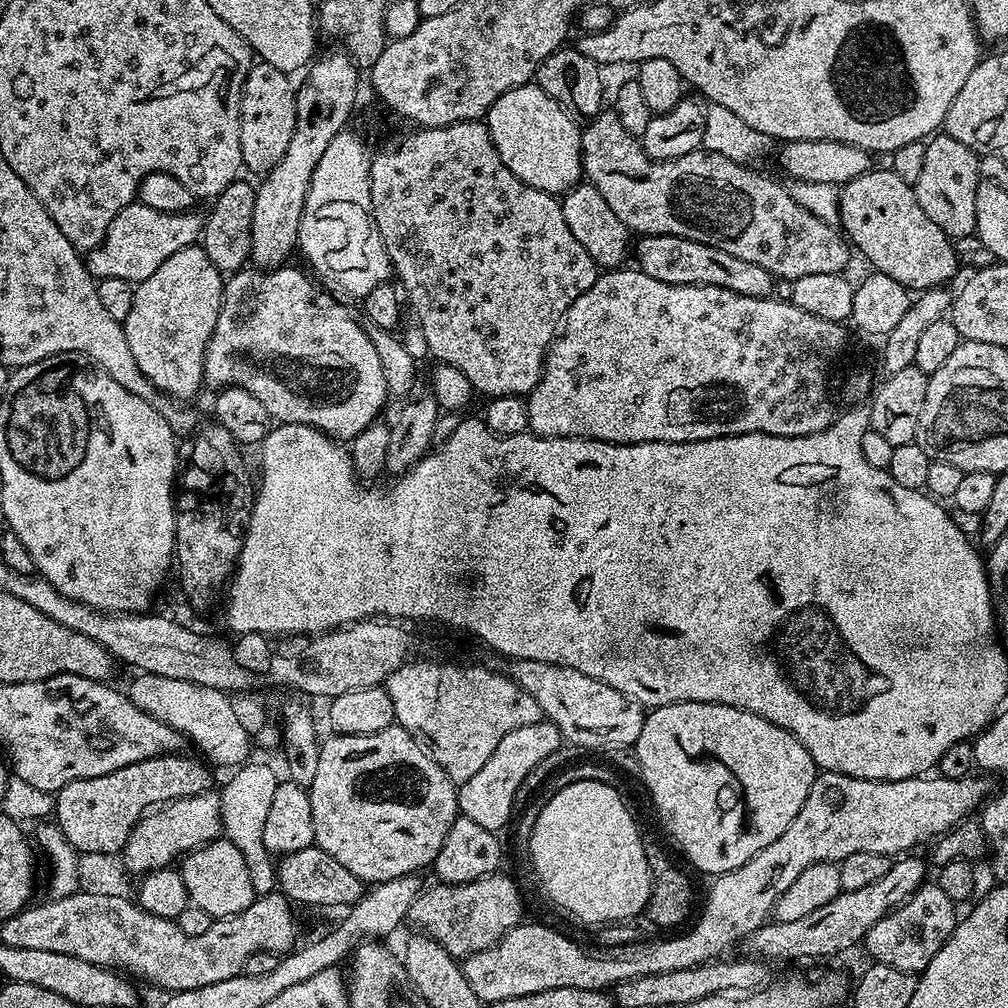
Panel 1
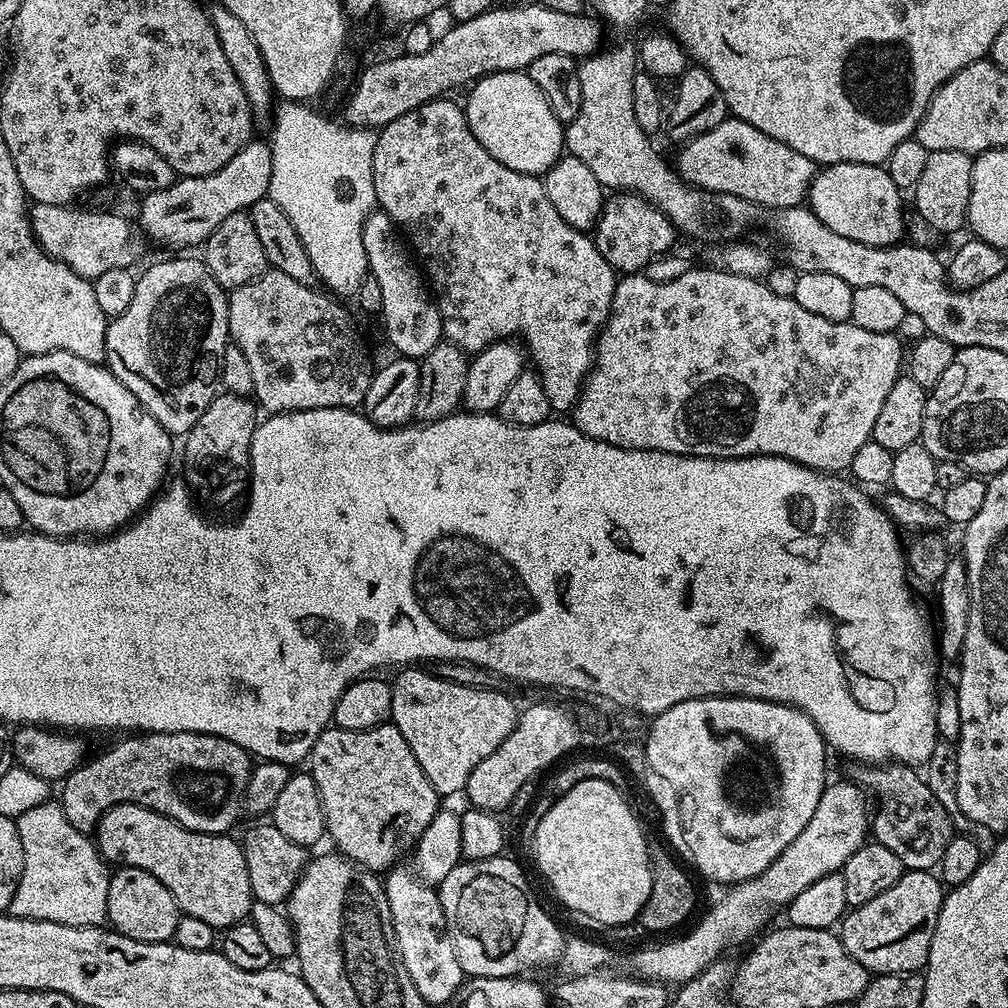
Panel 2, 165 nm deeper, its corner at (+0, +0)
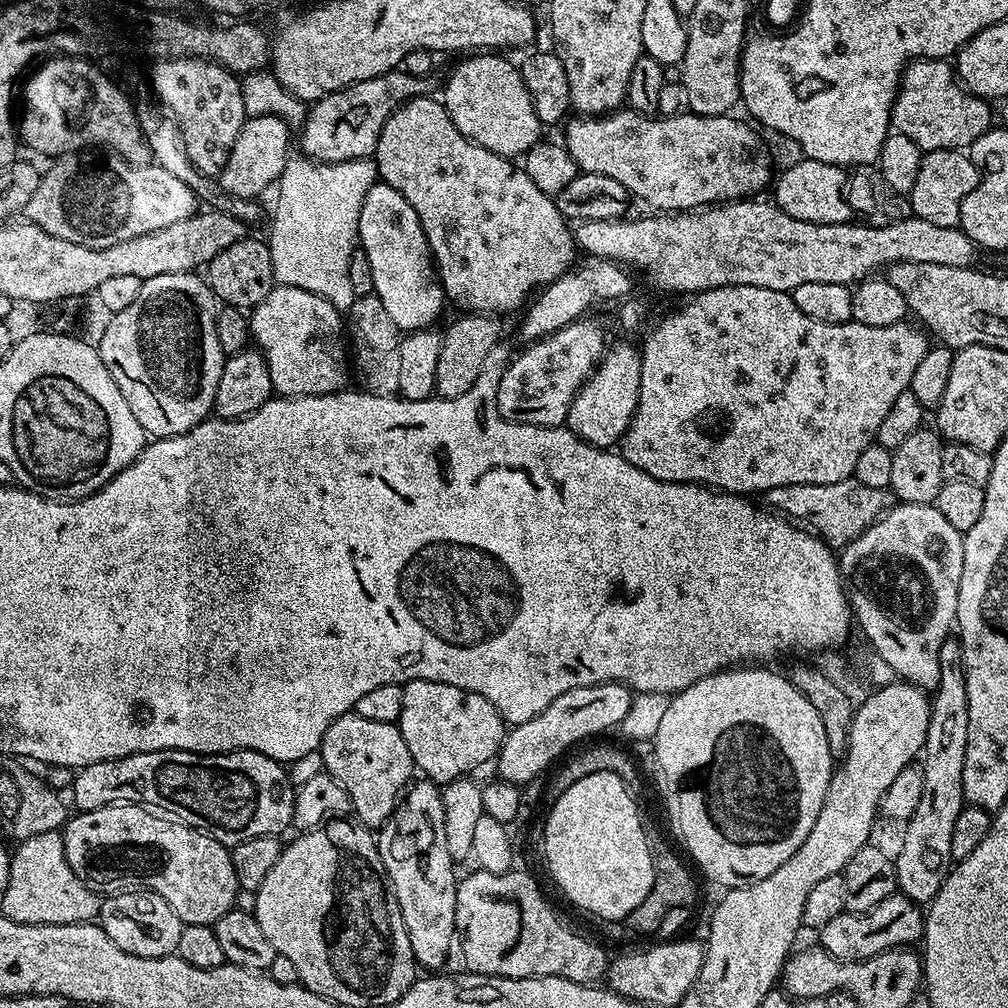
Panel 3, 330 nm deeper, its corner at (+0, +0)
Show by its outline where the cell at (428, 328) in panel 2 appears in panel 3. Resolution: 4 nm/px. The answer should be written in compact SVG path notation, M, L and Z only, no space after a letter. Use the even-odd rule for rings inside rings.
M377 182L362 198L356 234L372 271L371 291L381 300L391 321L404 334L432 328L446 305L446 297L432 258L432 247L428 245L422 222L418 222L418 214L414 214L414 206L394 186Z

